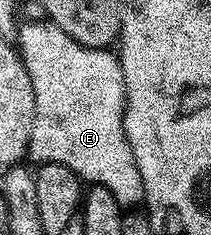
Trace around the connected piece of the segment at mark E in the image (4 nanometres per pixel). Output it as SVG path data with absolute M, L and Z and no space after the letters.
M49 21L41 22L42 23L19 22L16 38L16 50L18 54L21 55L24 69L32 81L32 93L34 94L34 120L32 121L32 133L30 134L30 145L28 148L29 158L34 158L36 161L35 164L38 165L43 163L64 165L68 169L72 169L72 173L76 173L83 184L108 189L108 193L112 193L112 197L116 197L116 201L122 208L141 208L146 202L144 181L140 181L140 169L136 169L136 157L132 157L132 145L128 145L128 137L126 136L124 121L122 120L122 108L126 102L126 86L122 80L121 62L116 58L115 52L113 55L113 50L85 47L76 41L72 41L72 37L68 37L68 33L64 33L64 29L60 29L55 23Z

